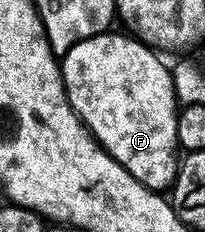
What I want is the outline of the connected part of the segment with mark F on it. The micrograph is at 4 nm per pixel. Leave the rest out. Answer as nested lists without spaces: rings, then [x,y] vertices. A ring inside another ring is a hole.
[[[117,31],[99,33],[90,39],[82,39],[82,43],[74,43],[74,47],[70,47],[70,51],[66,51],[62,54],[60,74],[64,80],[68,102],[73,111],[80,117],[80,122],[82,122],[89,132],[92,133],[92,136],[95,137],[96,142],[99,143],[113,159],[118,163],[122,163],[122,167],[126,167],[126,171],[130,171],[130,175],[134,175],[134,179],[138,179],[138,183],[142,183],[146,187],[157,191],[164,191],[176,180],[176,170],[178,168],[179,112],[174,83],[172,82],[172,71],[167,64],[164,66],[163,59],[165,60],[165,58],[161,56],[157,50],[153,49],[151,45],[145,45],[143,41],[136,40],[135,37],[129,35],[127,32],[116,32]]]

